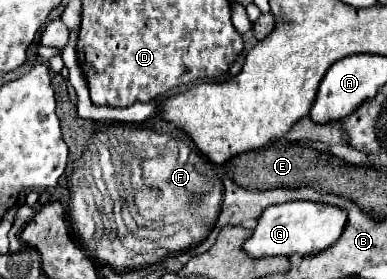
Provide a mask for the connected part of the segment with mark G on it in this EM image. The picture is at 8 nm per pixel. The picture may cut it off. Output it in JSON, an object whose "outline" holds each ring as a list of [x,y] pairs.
{"outline":[[[285,202],[277,206],[269,206],[257,220],[253,234],[243,242],[243,252],[249,258],[265,258],[265,256],[309,256],[323,252],[325,248],[333,246],[343,228],[345,228],[347,214],[337,206],[315,204],[315,202]]]}

